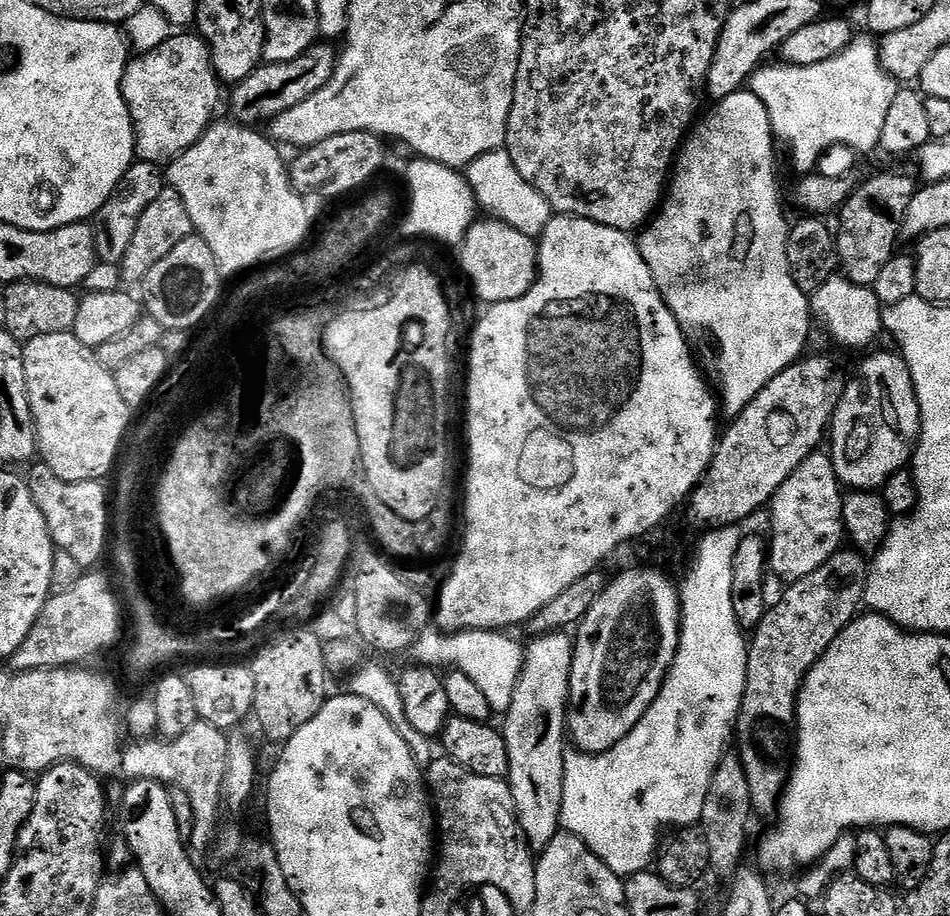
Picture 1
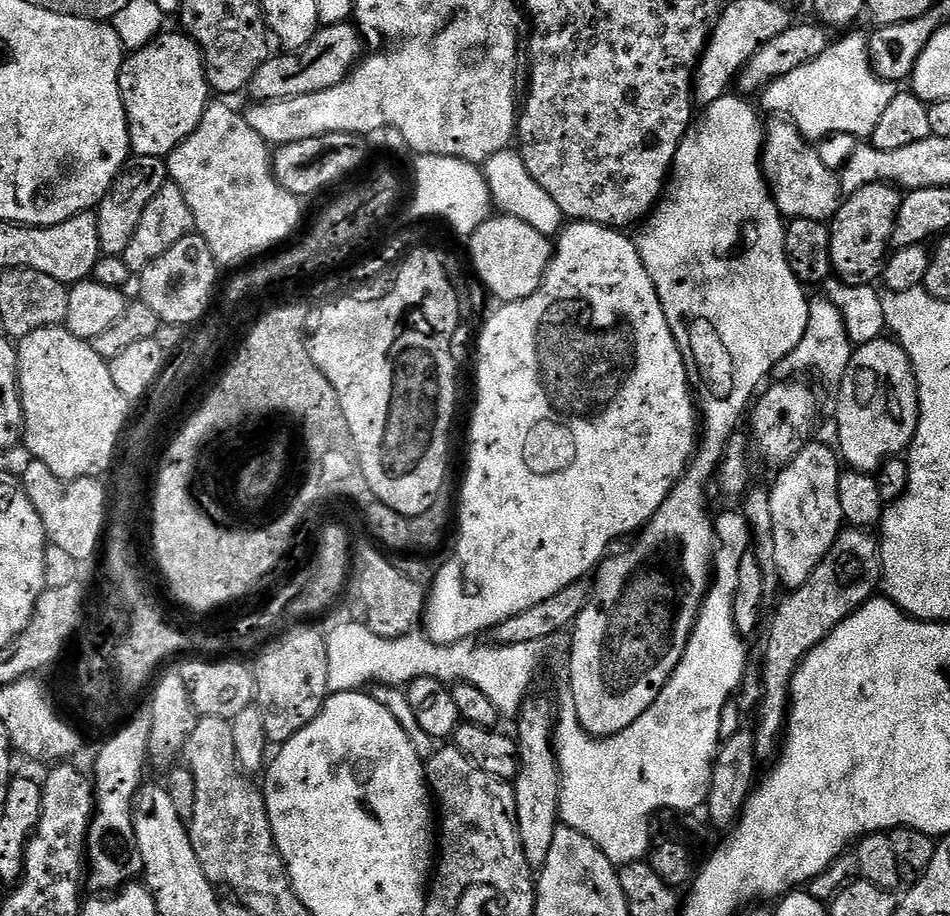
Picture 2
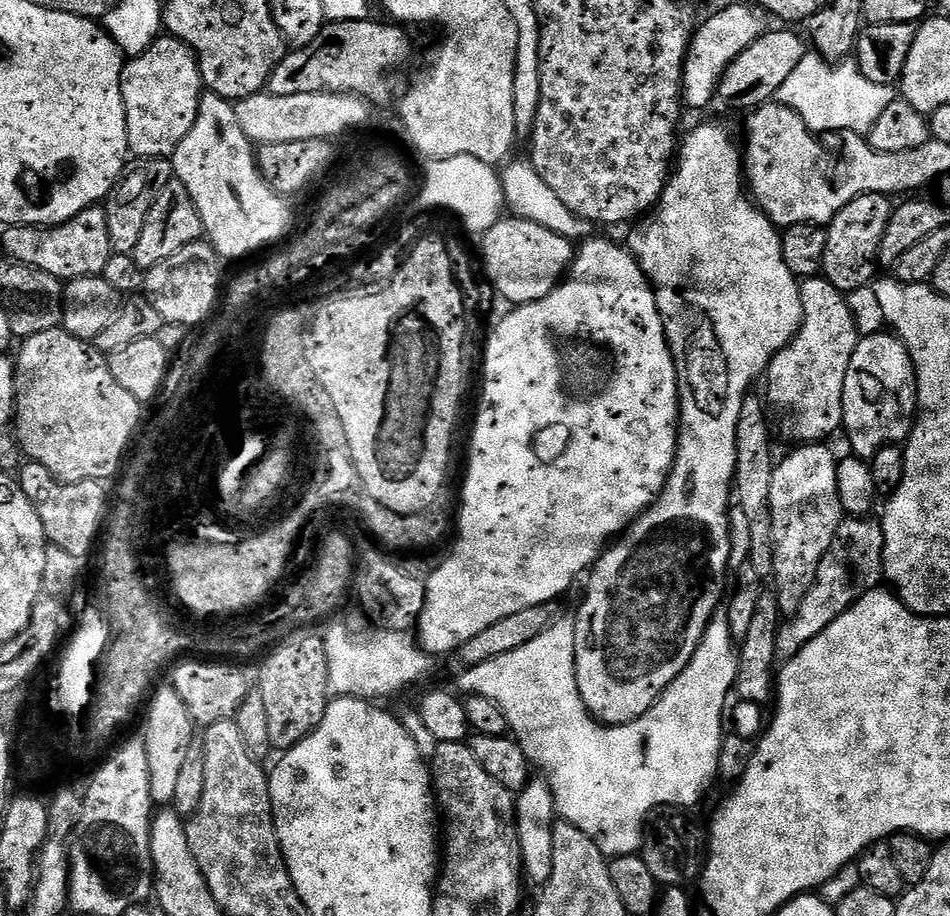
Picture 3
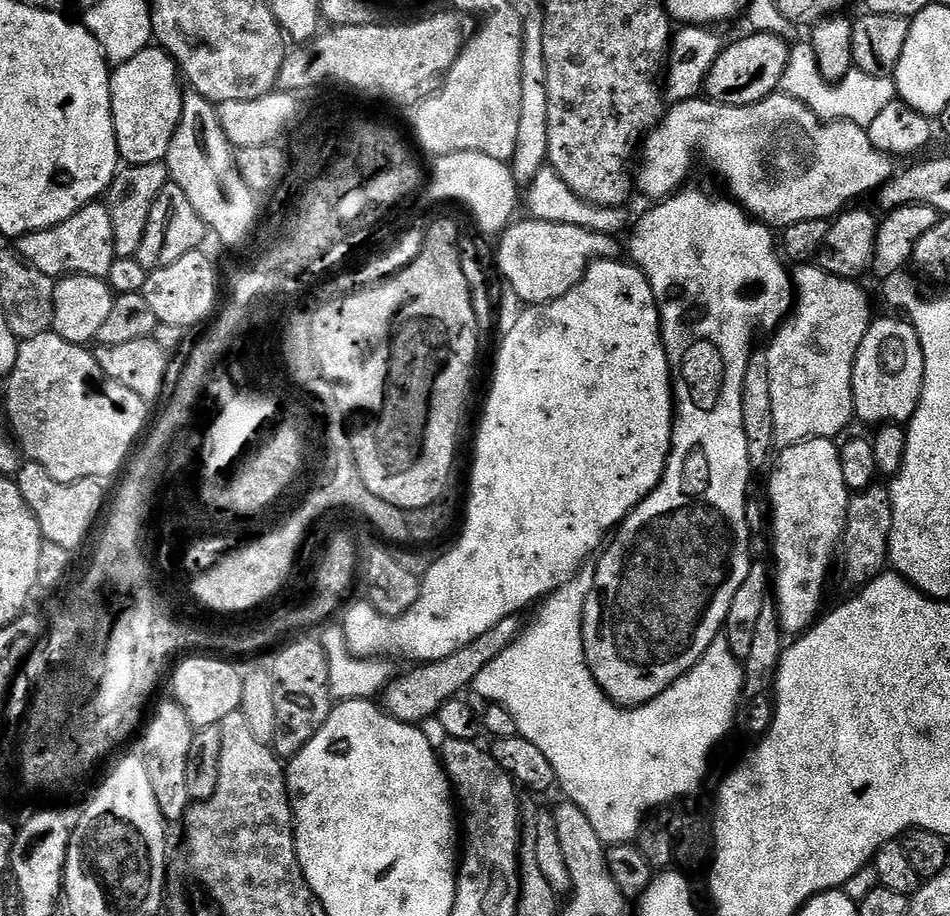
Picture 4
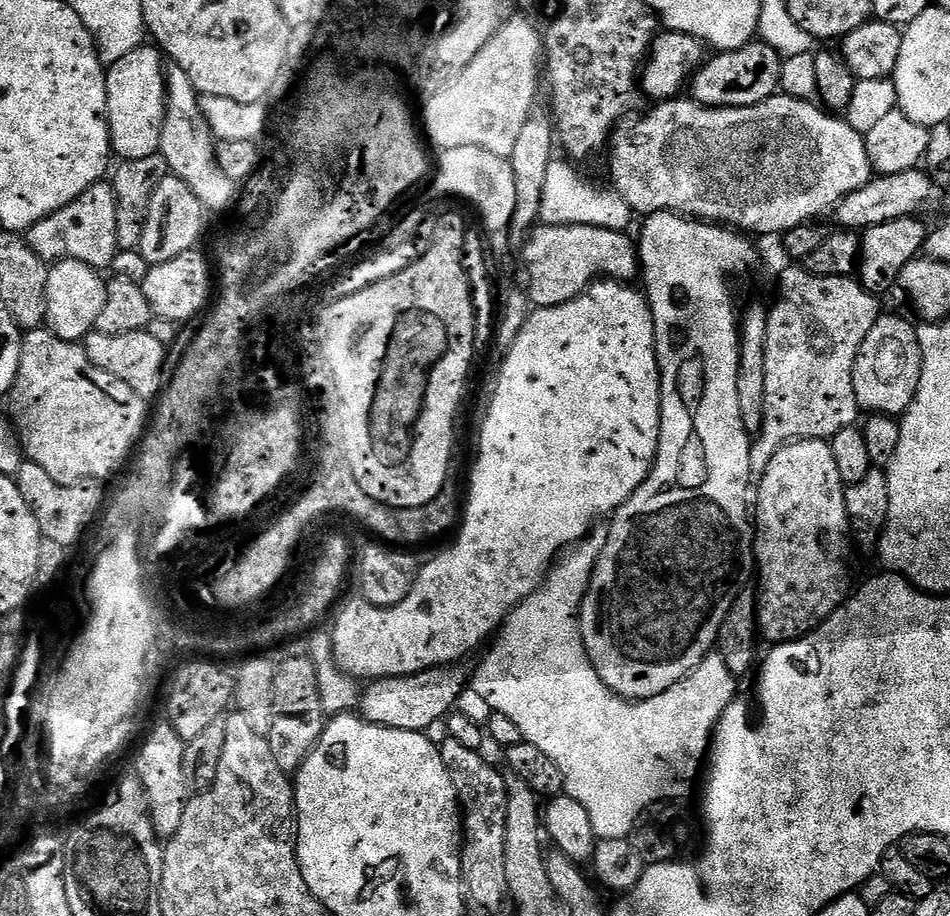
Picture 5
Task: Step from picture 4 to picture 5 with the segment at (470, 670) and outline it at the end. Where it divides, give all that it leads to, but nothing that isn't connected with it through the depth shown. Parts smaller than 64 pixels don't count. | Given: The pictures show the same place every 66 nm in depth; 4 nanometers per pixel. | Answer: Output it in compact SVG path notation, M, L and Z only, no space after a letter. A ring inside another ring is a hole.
M454 663L427 668L409 676L383 676L381 680L373 680L361 691L358 715L360 719L378 726L427 733L429 726L444 720L459 705L456 703L460 695L464 688L466 692L469 687L470 672L460 667L464 666Z

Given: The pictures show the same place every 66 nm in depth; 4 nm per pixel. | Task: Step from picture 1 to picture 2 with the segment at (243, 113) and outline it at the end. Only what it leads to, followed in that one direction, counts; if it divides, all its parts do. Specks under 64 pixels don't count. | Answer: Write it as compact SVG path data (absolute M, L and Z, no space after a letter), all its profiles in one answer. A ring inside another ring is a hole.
M347 22L321 27L316 37L306 46L295 51L285 51L283 53L285 56L273 55L263 64L252 79L251 99L256 102L289 100L306 94L318 94L322 90L330 90L338 86L338 82L345 80L361 59L360 40L362 41L362 36L355 23Z

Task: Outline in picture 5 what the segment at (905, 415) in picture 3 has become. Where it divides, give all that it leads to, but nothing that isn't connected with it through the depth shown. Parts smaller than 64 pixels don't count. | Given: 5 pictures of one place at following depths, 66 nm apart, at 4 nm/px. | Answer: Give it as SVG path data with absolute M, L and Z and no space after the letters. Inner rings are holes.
M881 315L880 319L874 322L870 334L866 334L866 342L862 342L856 359L854 366L856 401L861 409L869 413L899 417L907 412L914 402L921 370L922 354L916 337L916 328L908 325L900 316Z

